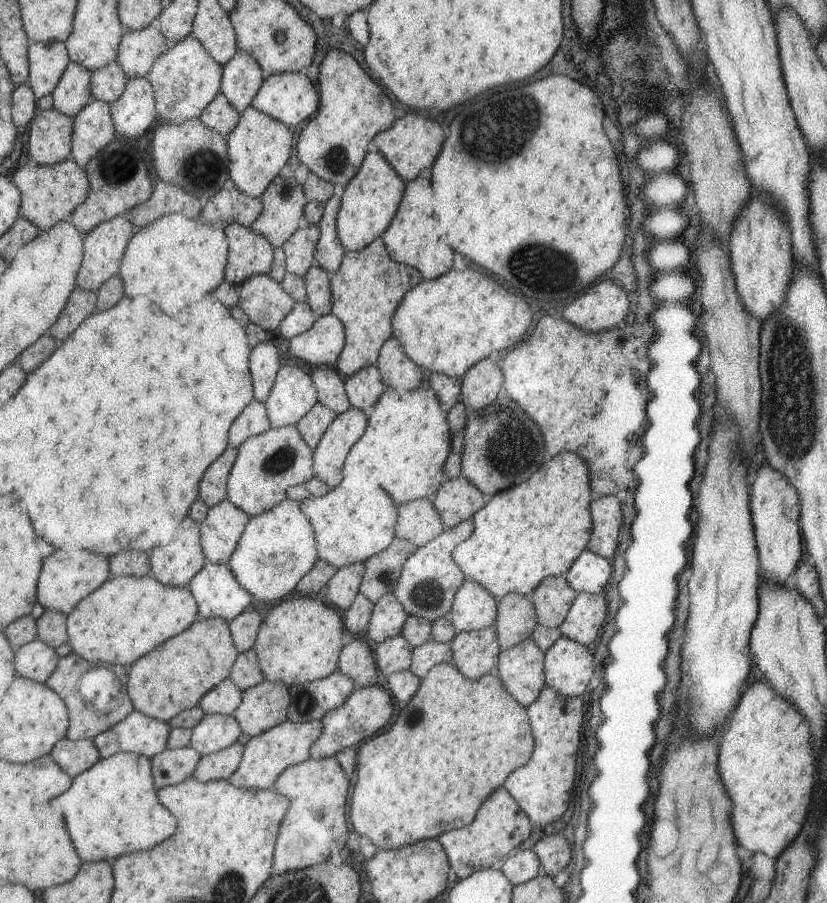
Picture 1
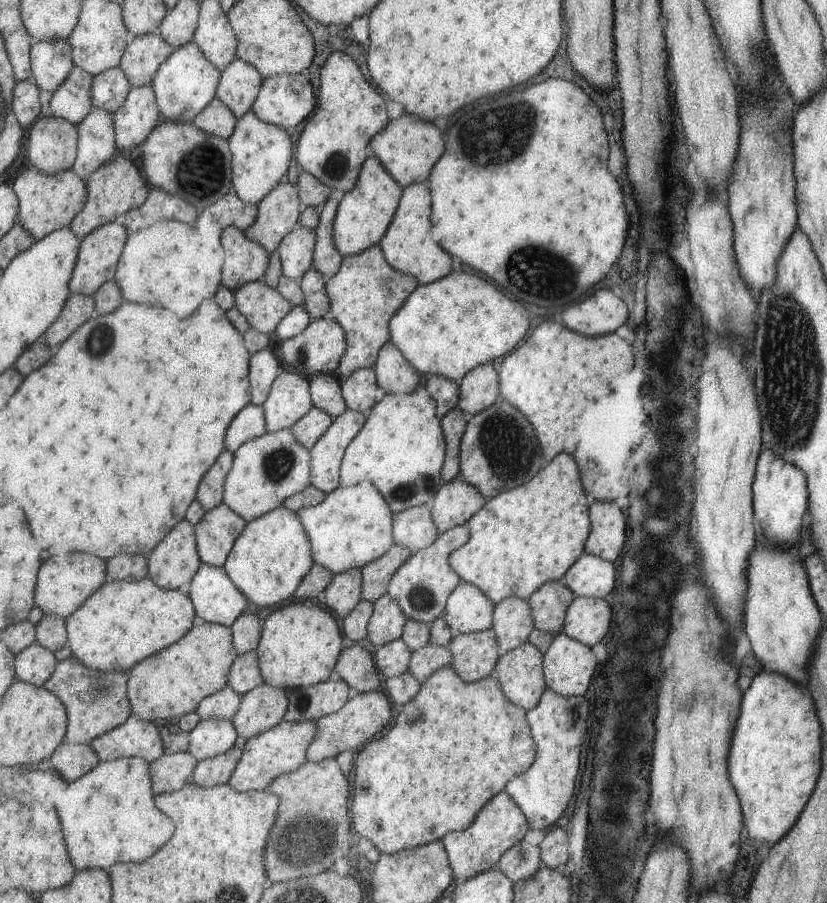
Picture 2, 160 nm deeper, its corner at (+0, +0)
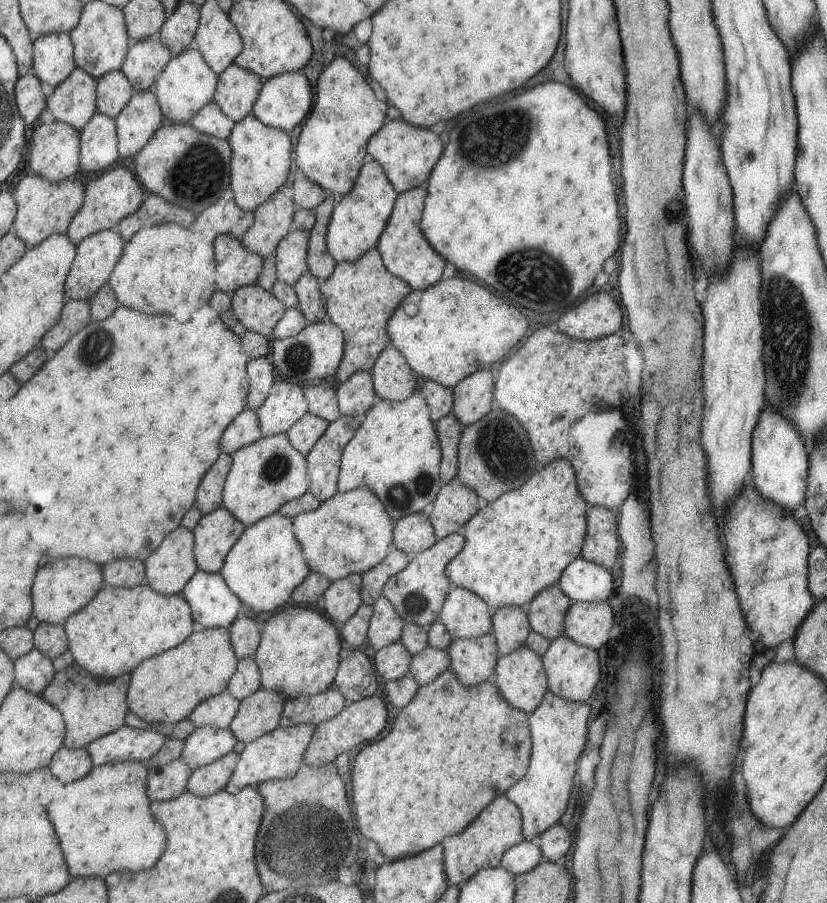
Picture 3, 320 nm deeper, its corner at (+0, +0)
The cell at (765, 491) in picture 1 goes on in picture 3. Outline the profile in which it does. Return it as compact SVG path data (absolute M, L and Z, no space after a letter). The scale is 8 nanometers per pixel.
M767 402L751 431L750 455L749 482L761 498L778 504L791 514L797 506L804 504L808 475L807 446L798 428L789 424L789 420L785 420L779 412L773 412L773 408L767 406Z

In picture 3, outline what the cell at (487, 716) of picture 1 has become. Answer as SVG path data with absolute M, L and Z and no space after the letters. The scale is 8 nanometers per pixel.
M451 670L443 671L435 680L424 685L418 685L415 696L399 710L390 732L377 740L367 744L353 758L353 768L349 779L351 780L351 804L353 805L353 818L356 829L367 840L377 844L380 853L386 861L399 860L417 853L429 850L434 844L441 843L447 835L460 833L495 797L501 796L513 786L527 770L532 742L528 727L528 714L509 706L500 695L499 689L492 680L463 686Z

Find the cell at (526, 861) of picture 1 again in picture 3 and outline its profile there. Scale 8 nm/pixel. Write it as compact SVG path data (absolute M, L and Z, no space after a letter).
M521 840L505 850L499 864L514 876L531 870L542 860L539 847L533 845L531 841Z

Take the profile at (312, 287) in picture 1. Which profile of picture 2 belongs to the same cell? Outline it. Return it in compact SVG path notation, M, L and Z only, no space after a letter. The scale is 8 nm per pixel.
M311 268L305 271L305 274L298 280L304 296L302 305L311 320L321 319L323 314L329 310L328 296L324 287L325 279L322 274Z

